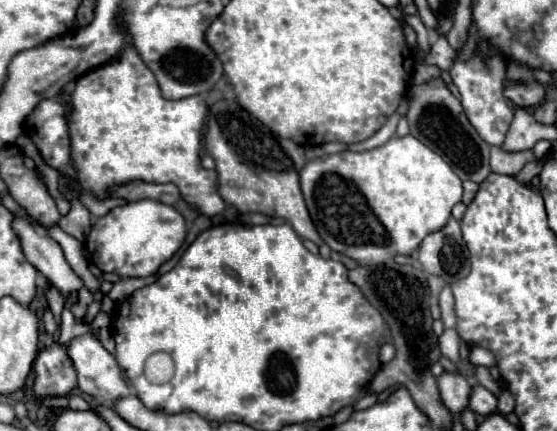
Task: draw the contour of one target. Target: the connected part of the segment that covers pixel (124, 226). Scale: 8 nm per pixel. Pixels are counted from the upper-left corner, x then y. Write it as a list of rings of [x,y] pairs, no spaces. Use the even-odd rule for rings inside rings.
[[[137,200],[101,216],[85,240],[85,250],[101,272],[115,272],[121,278],[145,278],[155,274],[181,248],[183,240],[185,220],[173,206]]]

